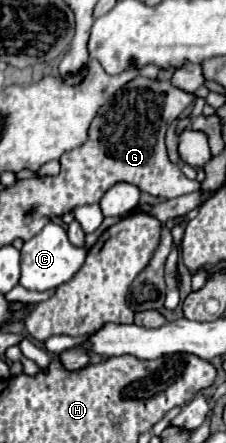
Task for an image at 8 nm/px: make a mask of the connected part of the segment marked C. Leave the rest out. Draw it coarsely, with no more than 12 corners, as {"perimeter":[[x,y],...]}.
{"perimeter":[[47,223],[21,249],[21,285],[49,291],[83,265],[85,247]]}

